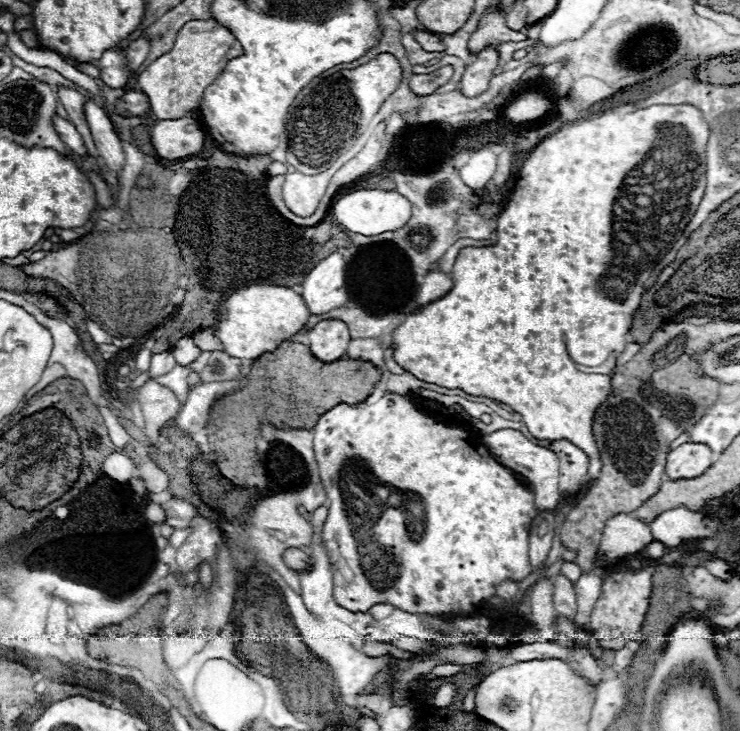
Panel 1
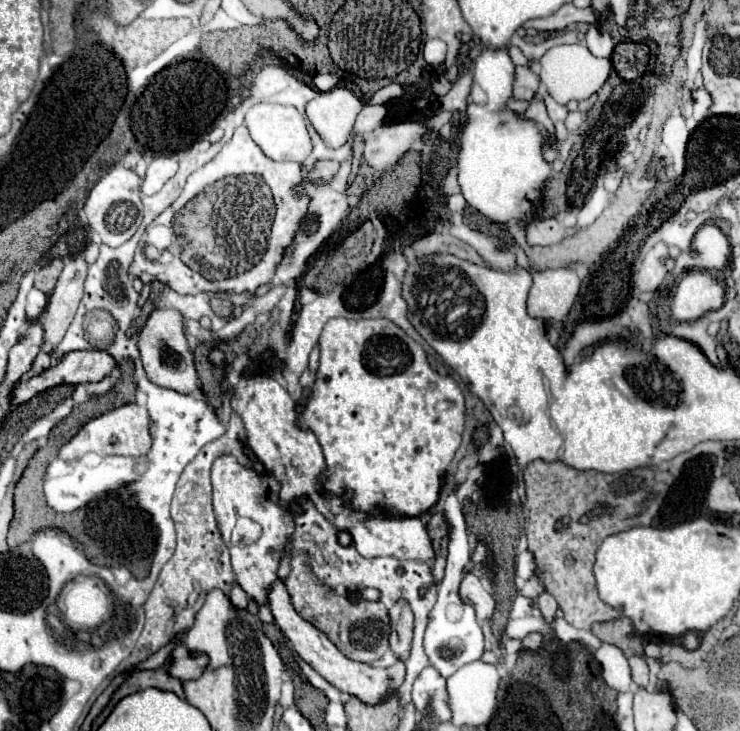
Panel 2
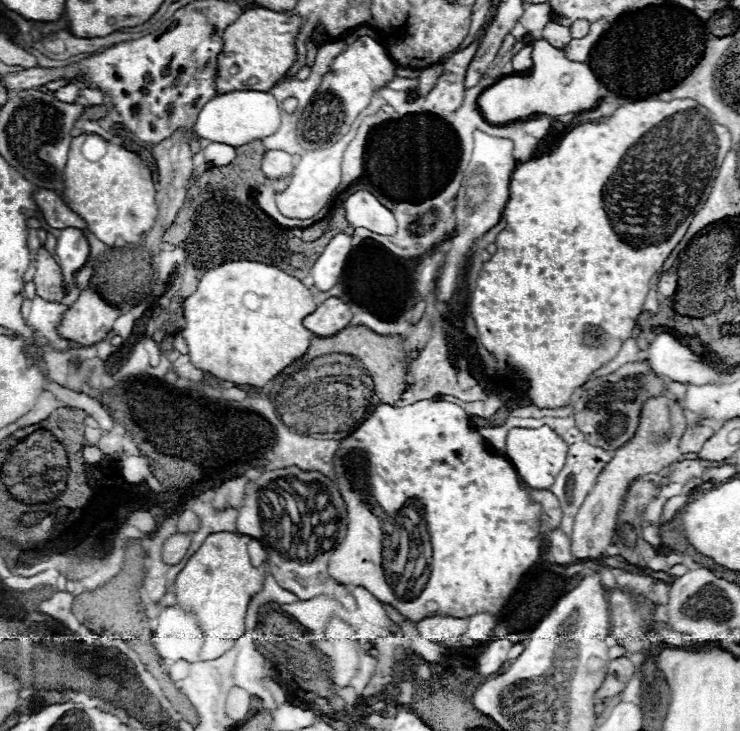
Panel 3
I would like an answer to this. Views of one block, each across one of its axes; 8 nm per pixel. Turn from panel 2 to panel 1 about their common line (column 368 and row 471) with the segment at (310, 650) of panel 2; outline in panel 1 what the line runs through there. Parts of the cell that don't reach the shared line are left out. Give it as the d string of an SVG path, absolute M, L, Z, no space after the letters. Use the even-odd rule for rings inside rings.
M686 442L668 452L666 474L670 480L678 480L678 476L694 478L706 472L710 464L714 464L714 452L706 444Z

